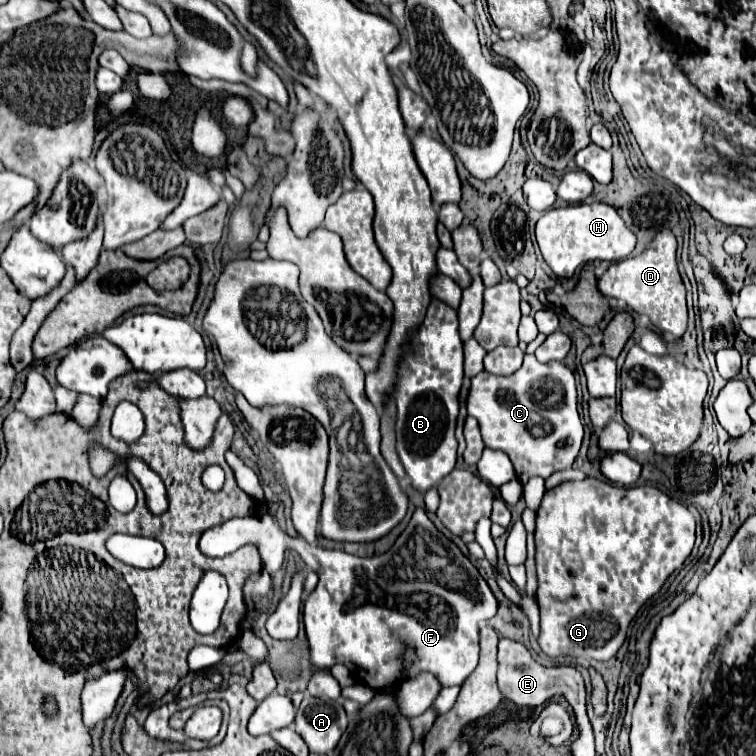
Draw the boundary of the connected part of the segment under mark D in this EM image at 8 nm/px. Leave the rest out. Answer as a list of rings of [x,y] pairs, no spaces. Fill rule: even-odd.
[[[670,229],[660,231],[652,245],[638,257],[628,257],[610,265],[610,269],[598,279],[598,289],[604,297],[622,299],[636,313],[648,315],[658,331],[672,333],[674,337],[684,335],[688,323],[686,289],[676,265],[676,237]]]

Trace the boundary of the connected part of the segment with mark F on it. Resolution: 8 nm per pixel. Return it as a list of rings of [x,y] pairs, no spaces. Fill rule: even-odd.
[[[418,507],[418,509],[414,511],[414,515],[412,515],[408,527],[406,527],[406,529],[402,531],[402,535],[396,539],[394,547],[392,547],[388,553],[378,555],[378,557],[366,557],[366,559],[362,559],[362,557],[348,555],[348,553],[344,553],[344,551],[328,551],[328,549],[310,545],[310,543],[307,543],[303,539],[301,540],[300,537],[291,538],[286,531],[282,531],[282,529],[276,525],[276,521],[274,521],[268,513],[258,513],[258,515],[254,515],[254,517],[242,517],[242,519],[230,519],[230,521],[218,525],[218,527],[212,527],[212,529],[204,531],[204,555],[206,555],[206,557],[224,557],[224,555],[230,555],[230,553],[234,553],[238,547],[244,545],[244,539],[262,539],[262,543],[260,543],[260,553],[262,553],[264,569],[266,569],[266,571],[278,571],[278,569],[282,567],[286,549],[296,549],[298,555],[302,557],[302,561],[304,561],[312,571],[316,571],[316,575],[318,575],[318,585],[316,585],[314,593],[310,593],[308,599],[304,601],[304,613],[302,613],[302,617],[304,617],[304,627],[306,627],[308,649],[310,649],[310,663],[312,663],[314,667],[318,667],[318,669],[332,669],[332,667],[338,665],[338,663],[340,663],[340,665],[346,665],[346,667],[350,669],[350,673],[356,675],[358,681],[366,683],[366,685],[368,685],[370,689],[374,689],[374,691],[382,691],[382,689],[394,687],[394,685],[398,685],[398,683],[402,683],[402,681],[414,679],[414,677],[416,677],[418,673],[422,673],[422,671],[428,671],[428,673],[436,675],[436,677],[438,677],[438,683],[442,683],[442,687],[462,685],[462,683],[470,677],[470,673],[476,669],[476,665],[478,665],[478,649],[480,649],[480,647],[478,647],[478,641],[480,641],[480,621],[492,619],[492,617],[498,613],[498,601],[496,601],[492,589],[488,587],[488,583],[484,581],[484,577],[480,575],[480,571],[476,569],[476,565],[460,551],[460,547],[458,547],[456,543],[452,543],[448,537],[444,537],[444,535],[436,529],[436,525],[426,517],[426,511],[424,511],[422,507]],[[408,649],[412,649],[412,651],[416,653],[416,661],[412,661],[412,663],[406,667],[404,655],[406,655]]]

